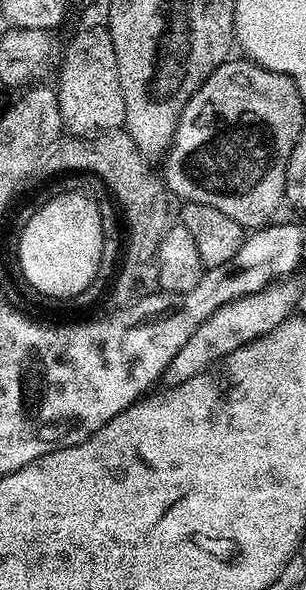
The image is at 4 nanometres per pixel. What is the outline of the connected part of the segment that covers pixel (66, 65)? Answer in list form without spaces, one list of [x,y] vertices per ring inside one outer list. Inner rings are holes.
[[[107,28],[80,29],[73,35],[60,65],[60,82],[55,82],[54,88],[62,111],[62,123],[71,136],[98,137],[123,126],[124,100],[118,79],[118,59]]]

